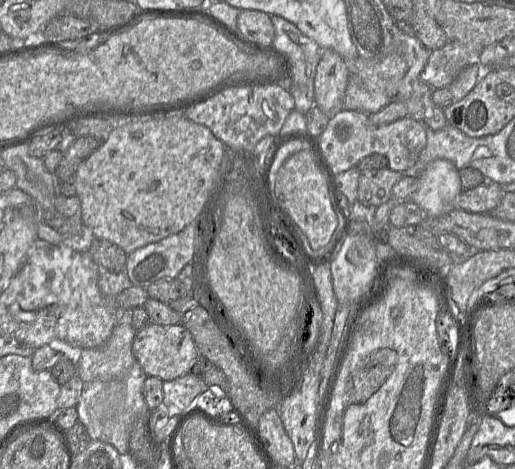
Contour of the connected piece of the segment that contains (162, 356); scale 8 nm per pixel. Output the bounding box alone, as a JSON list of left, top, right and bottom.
[132,323,198,381]

